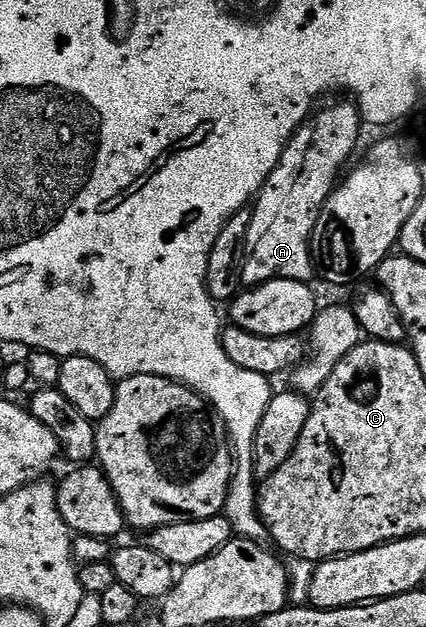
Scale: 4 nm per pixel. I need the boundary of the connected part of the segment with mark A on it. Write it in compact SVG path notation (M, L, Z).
M345 100L338 101L335 105L323 104L317 111L311 112L305 123L294 132L290 142L286 144L286 149L280 155L272 175L268 175L268 179L258 190L252 205L252 223L248 227L246 250L242 260L243 286L263 285L266 281L276 279L310 283L313 282L313 277L316 277L312 248L314 224L318 221L320 207L330 200L330 195L336 188L336 182L339 180L338 172L341 171L342 164L353 155L354 148L358 145L358 132L364 129L357 104L353 100Z

